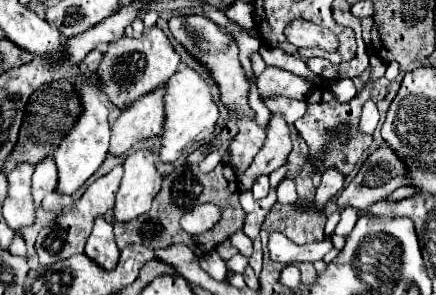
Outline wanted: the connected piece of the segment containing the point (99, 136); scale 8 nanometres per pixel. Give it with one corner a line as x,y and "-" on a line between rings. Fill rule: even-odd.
78,74
74,80
74,90
80,98
80,118
76,118
76,126
66,134
66,138
60,142
60,146
54,152
54,160
58,164
58,192
60,194
72,194
76,192
102,164
108,152
108,140
110,140
110,124
108,124
108,102
106,96
100,94
92,84
84,80
82,74

